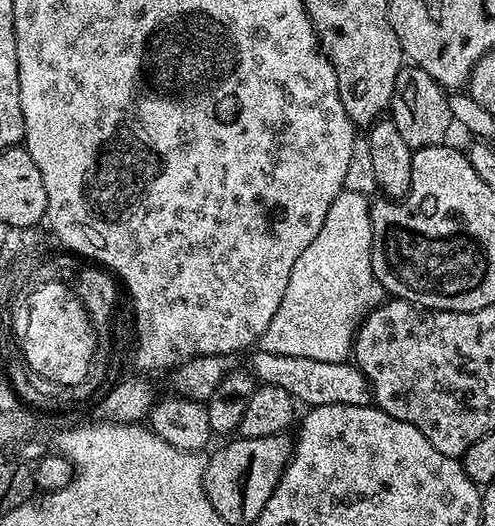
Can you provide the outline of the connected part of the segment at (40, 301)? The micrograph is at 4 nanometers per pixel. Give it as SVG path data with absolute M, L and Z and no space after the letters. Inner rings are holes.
M52 279L38 283L31 293L29 317L25 320L23 359L34 372L53 383L69 387L83 383L91 366L97 338L81 299L68 283Z

